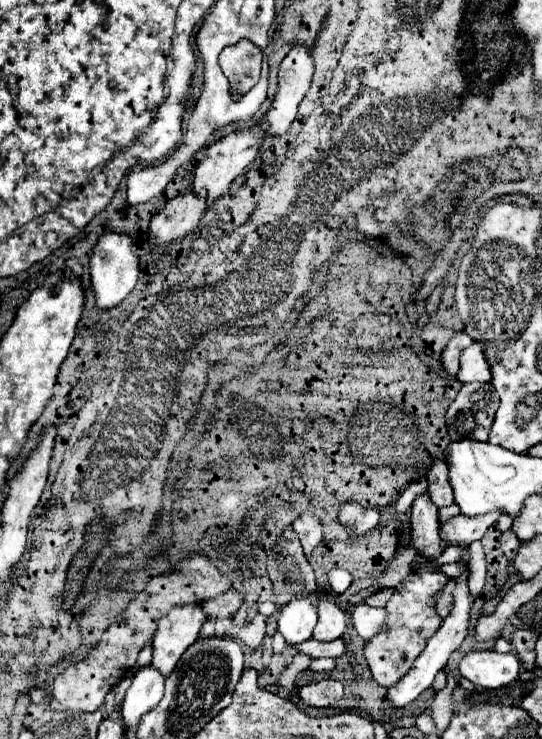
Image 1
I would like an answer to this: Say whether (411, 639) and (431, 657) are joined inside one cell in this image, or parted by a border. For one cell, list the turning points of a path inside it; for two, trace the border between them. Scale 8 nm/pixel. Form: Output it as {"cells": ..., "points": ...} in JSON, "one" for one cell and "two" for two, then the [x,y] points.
{"cells":"two","points":[[387,689],[394,688],[408,674],[416,658],[426,648],[428,640],[434,636],[442,625],[442,621]]}

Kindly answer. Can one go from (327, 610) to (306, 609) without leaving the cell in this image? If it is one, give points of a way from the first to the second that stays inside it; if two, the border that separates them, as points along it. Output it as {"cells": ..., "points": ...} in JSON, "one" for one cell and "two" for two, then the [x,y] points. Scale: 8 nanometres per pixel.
{"cells":"two","points":[[313,637],[313,631],[317,624],[318,599],[316,593]]}

